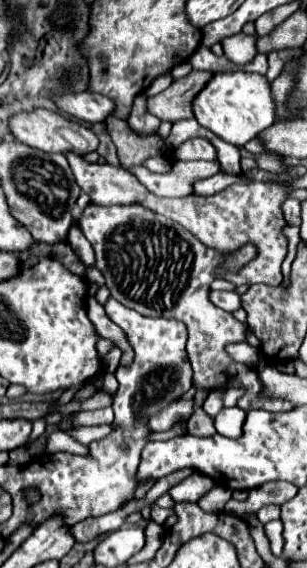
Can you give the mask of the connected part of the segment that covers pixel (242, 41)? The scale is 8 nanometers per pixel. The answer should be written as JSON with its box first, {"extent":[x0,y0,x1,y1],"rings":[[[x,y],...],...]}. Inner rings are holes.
{"extent":[223,33,257,65],"rings":[[[239,33],[239,35],[235,35],[235,37],[227,37],[225,41],[223,41],[223,49],[225,49],[225,57],[229,59],[229,61],[233,61],[235,65],[247,65],[247,63],[251,63],[253,59],[255,59],[255,55],[257,55],[257,49],[255,49],[255,35],[243,35],[243,33]]]}

